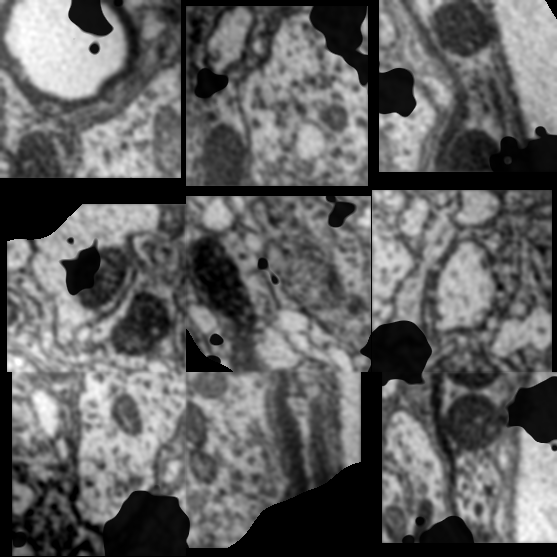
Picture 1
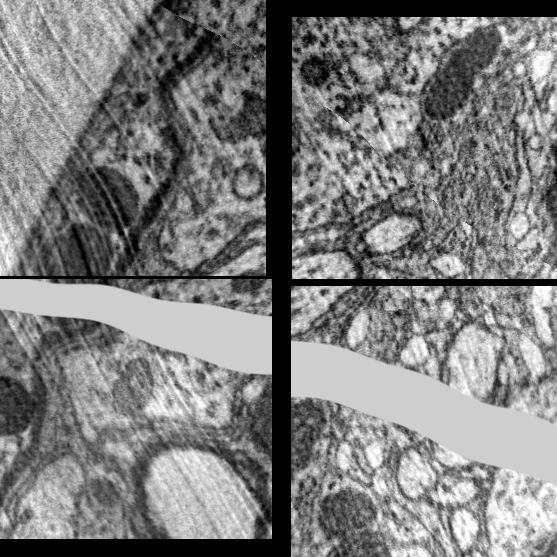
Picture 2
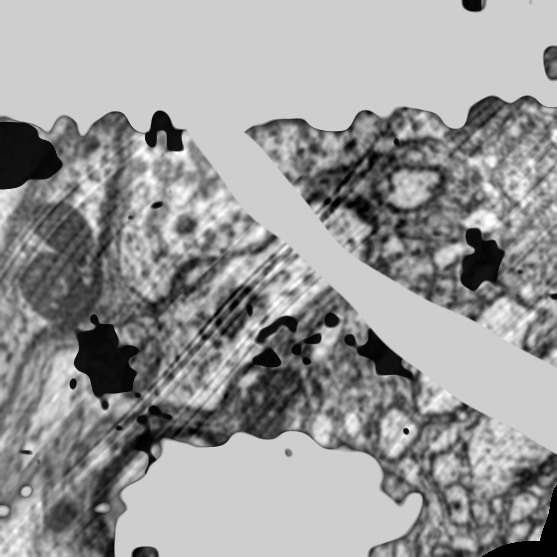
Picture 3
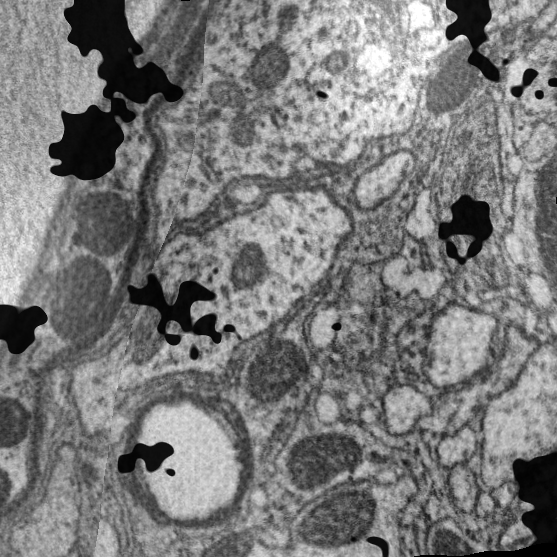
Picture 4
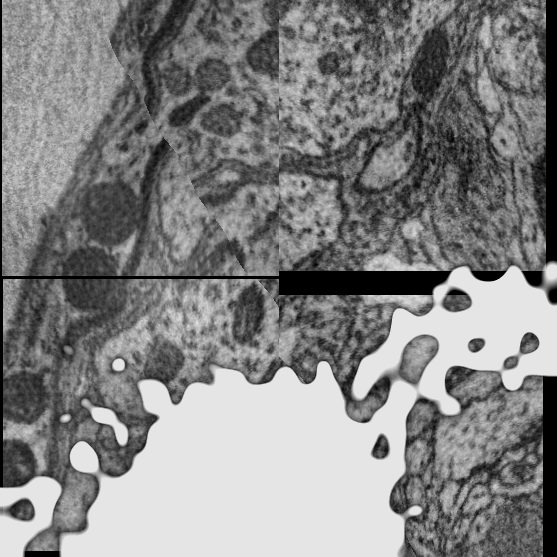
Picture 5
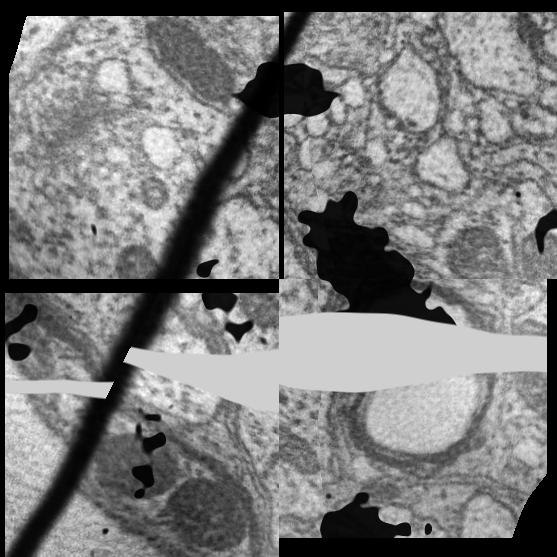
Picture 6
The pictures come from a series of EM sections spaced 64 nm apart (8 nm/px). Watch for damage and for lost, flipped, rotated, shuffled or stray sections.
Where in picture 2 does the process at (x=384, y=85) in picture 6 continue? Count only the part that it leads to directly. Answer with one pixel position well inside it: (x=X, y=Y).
(x=471, y=369)

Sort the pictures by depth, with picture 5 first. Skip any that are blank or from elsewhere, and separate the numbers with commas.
5, 1, 4, 6, 3, 2

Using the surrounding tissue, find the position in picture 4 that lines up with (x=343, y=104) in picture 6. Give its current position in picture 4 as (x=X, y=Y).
(x=417, y=285)

